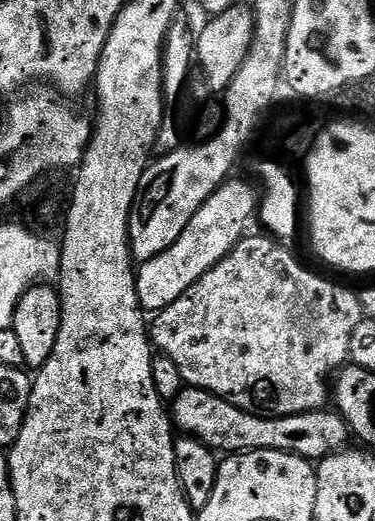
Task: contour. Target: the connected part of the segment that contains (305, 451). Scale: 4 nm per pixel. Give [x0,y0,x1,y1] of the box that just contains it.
[173,386,349,462]

